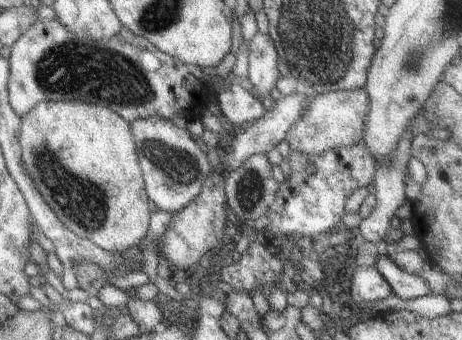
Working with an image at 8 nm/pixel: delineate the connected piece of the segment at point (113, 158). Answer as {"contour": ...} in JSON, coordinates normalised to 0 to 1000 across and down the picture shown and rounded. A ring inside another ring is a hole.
{"contour":[[[102,294],[43,344],[39,403],[52,497],[123,644],[214,732],[268,741],[316,697],[323,609],[281,368],[227,312],[162,294]]]}

